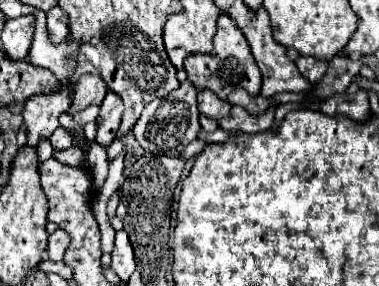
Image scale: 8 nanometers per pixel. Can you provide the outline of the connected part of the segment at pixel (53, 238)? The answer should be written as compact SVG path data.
M55 230L49 236L49 246L47 246L47 258L51 262L63 262L63 254L67 250L67 234L63 230Z

